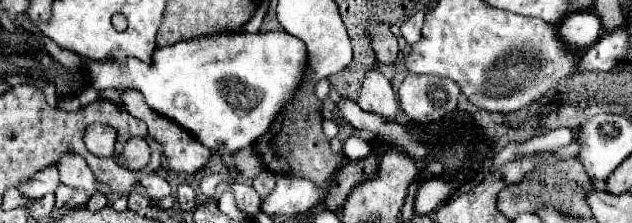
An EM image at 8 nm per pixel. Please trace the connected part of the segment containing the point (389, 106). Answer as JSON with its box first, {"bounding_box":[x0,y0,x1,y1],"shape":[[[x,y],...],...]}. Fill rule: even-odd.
{"bounding_box":[357,66,397,120],"shape":[[[373,66],[373,72],[365,74],[357,104],[363,110],[377,112],[389,120],[397,116],[397,96],[391,88],[391,82],[385,78],[385,74],[381,74],[377,66]]]}

